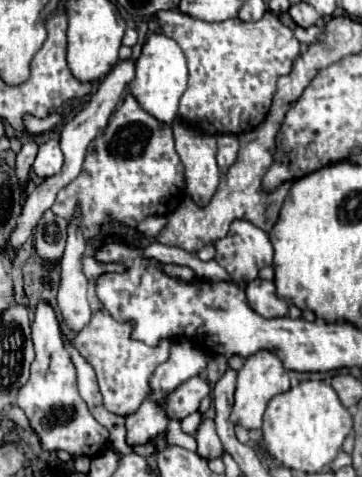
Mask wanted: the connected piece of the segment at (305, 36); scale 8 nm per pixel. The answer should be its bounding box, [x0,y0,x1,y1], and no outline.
[293,25,321,45]

